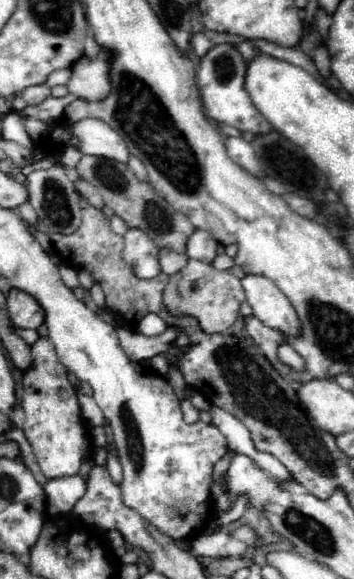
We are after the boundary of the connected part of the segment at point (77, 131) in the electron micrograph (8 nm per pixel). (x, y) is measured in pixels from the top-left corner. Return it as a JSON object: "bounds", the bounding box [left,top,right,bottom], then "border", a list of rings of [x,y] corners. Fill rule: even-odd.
{"bounds":[50,118,128,162],"border":[[[82,118],[70,128],[50,124],[50,138],[54,144],[64,146],[68,146],[72,138],[76,138],[76,150],[80,150],[82,154],[102,156],[116,162],[128,162],[128,150],[126,142],[122,142],[122,136],[98,118]]]}

